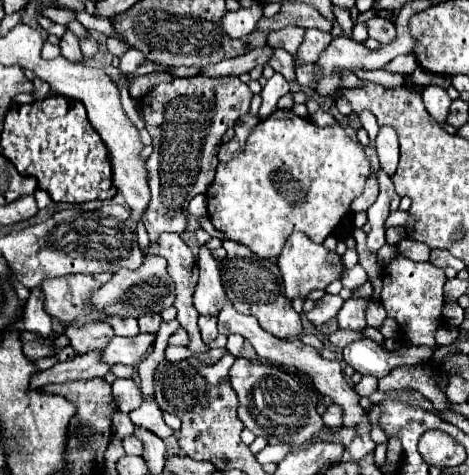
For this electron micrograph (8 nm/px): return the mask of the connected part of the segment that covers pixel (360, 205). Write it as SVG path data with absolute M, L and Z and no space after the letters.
M374 170L374 172L370 172L370 176L368 176L368 180L366 180L366 188L364 188L364 192L352 202L352 210L354 212L358 212L358 210L368 210L372 204L374 204L374 200L376 200L376 196L378 196L378 170Z

